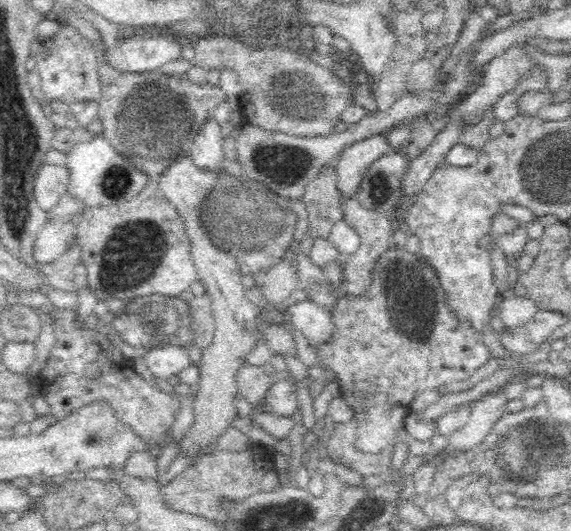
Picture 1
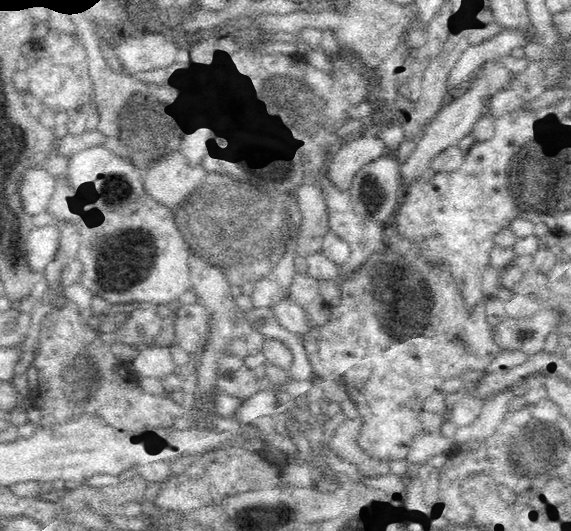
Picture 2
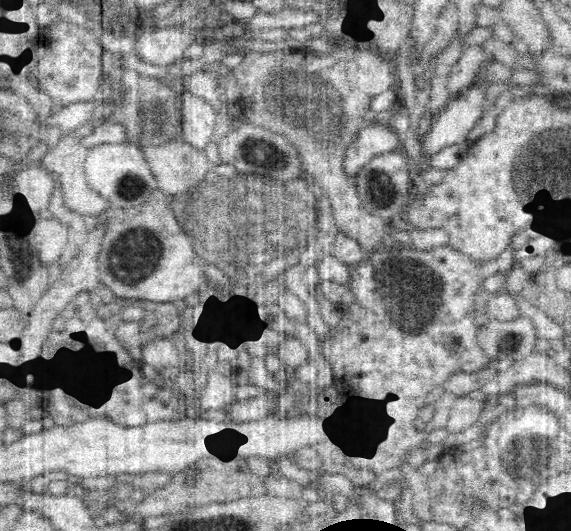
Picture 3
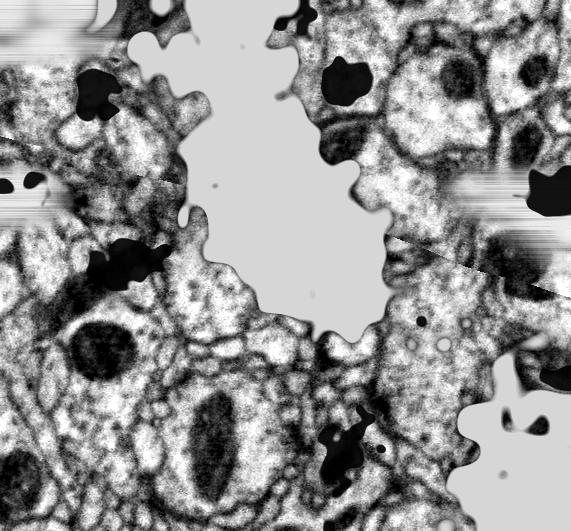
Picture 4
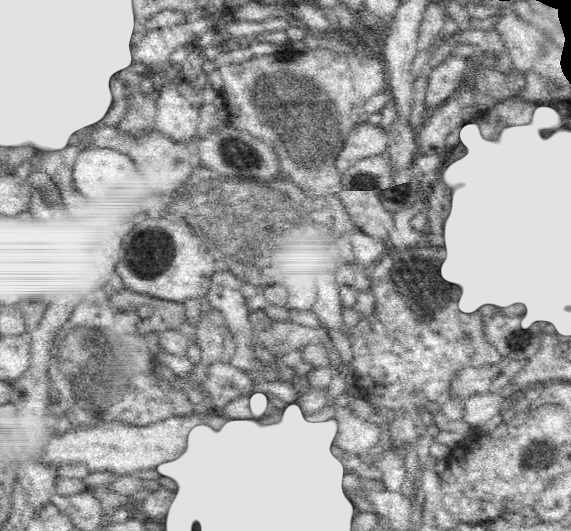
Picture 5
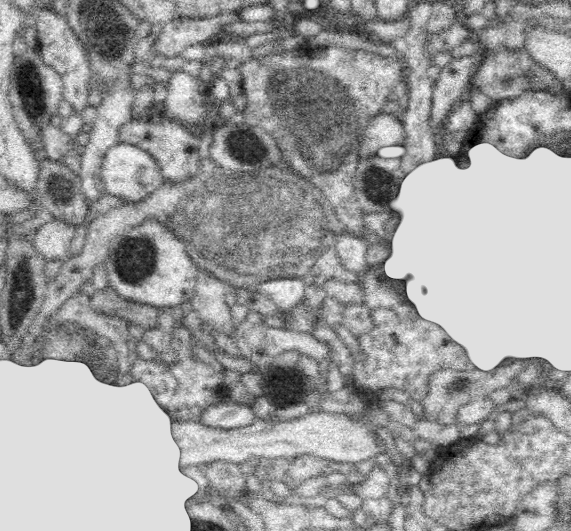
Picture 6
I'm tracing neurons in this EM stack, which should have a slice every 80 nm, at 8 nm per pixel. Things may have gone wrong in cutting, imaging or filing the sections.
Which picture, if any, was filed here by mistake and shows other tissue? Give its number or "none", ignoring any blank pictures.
4

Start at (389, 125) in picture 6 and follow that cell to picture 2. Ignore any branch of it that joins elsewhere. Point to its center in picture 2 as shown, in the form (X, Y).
(351, 156)

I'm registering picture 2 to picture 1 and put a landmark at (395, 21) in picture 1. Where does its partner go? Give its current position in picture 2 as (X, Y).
(386, 26)

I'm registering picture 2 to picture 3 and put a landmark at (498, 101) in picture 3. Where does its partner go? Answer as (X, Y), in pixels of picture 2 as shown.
(489, 106)

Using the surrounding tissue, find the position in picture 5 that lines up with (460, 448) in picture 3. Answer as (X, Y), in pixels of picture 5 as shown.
(474, 444)

